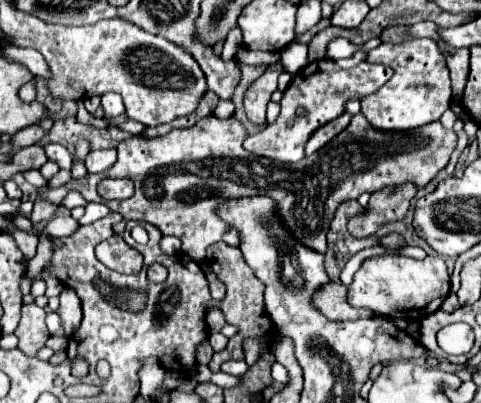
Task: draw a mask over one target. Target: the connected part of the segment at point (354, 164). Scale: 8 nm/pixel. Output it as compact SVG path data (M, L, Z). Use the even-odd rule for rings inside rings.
M363 113L353 115L349 127L339 133L339 137L295 165L247 153L243 149L245 137L247 129L235 117L219 119L215 115L207 115L193 127L173 129L165 137L149 141L141 139L139 135L129 137L117 145L117 161L103 173L89 173L83 179L71 181L57 189L41 189L41 193L45 199L61 205L69 189L77 189L85 201L103 203L111 211L127 217L127 221L147 221L163 235L179 237L183 243L183 253L197 263L203 263L205 249L217 241L225 241L233 247L239 245L237 231L219 221L215 215L217 205L221 205L225 199L245 195L269 195L279 203L279 215L285 219L287 229L303 245L325 253L329 223L335 209L343 201L357 199L361 193L375 193L379 189L405 183L413 183L417 189L423 189L449 163L449 157L457 145L455 131L447 131L441 121L423 125L419 129L409 129L407 133L383 133L381 129L371 129ZM107 177L131 179L135 183L135 195L125 201L101 199L97 193L97 183ZM251 185L291 185L291 189L257 189Z

